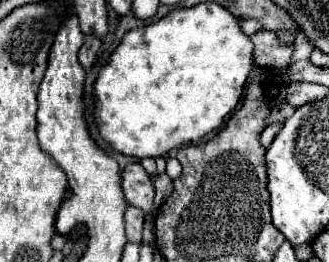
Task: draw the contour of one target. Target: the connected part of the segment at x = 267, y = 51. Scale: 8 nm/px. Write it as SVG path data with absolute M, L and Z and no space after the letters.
M261 30L257 34L251 36L251 42L255 46L255 62L261 68L269 68L269 70L285 70L289 64L289 58L293 54L293 46L285 44L277 38L275 32L271 30Z

